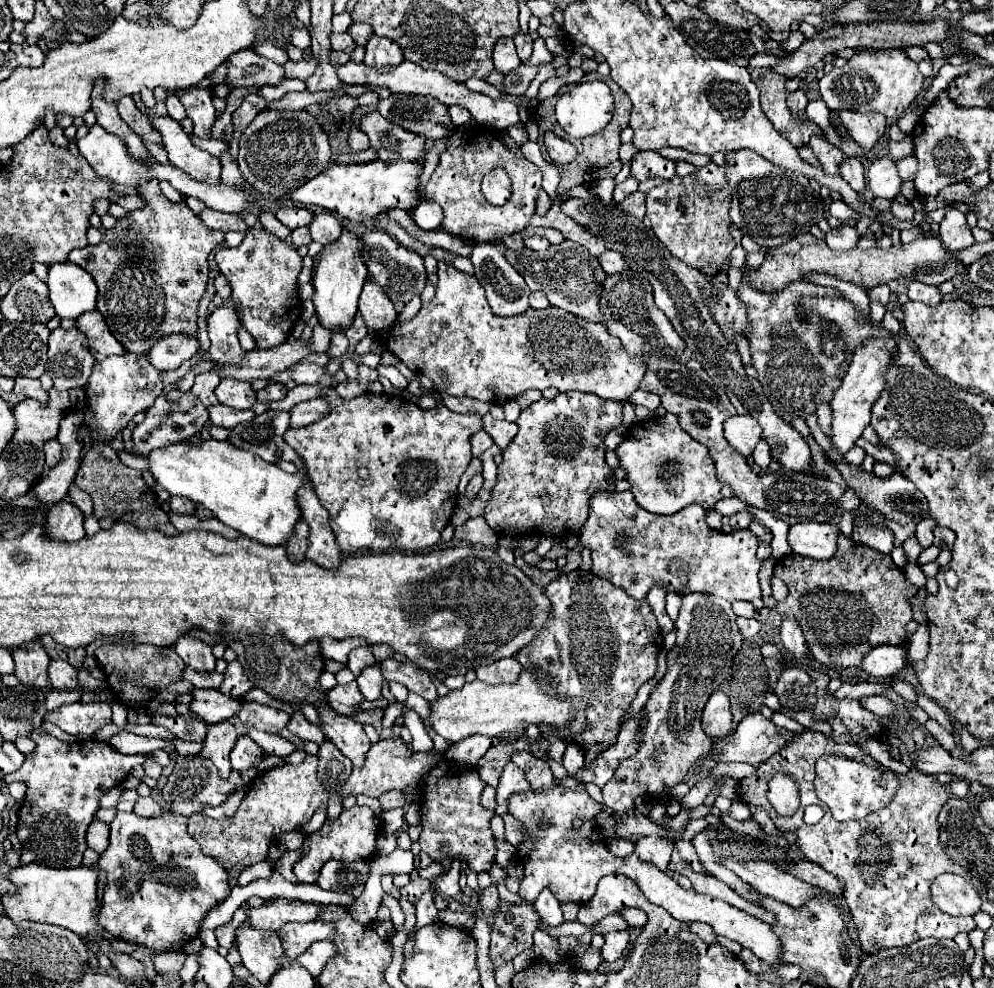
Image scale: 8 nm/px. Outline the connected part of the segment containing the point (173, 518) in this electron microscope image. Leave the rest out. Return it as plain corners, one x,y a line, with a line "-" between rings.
169,511
169,518
171,523
178,529
180,532
190,531
192,529
207,530
214,533
224,533
224,530
228,530
228,527
219,527
219,521
217,519
210,518
199,520
195,515
177,515

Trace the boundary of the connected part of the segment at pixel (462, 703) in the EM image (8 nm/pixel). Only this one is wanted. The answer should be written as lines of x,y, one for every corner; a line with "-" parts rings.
522,669
514,683
490,685
476,679
472,683
466,683
460,691
450,691
446,697
438,697
436,701
432,701
432,715
428,723
434,727
438,735
442,735
450,743
456,743
476,733
486,735
490,739
500,737
504,733
522,737
530,725
542,727
542,723
548,725
550,731
542,731
540,737
556,737
560,741
568,739
570,743
574,743
576,737
586,731
584,711
588,703
584,699
568,699
560,695
542,693
540,683
542,679
536,675
534,669

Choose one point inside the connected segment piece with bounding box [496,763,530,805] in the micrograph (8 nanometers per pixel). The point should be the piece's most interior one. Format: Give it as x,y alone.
512,780

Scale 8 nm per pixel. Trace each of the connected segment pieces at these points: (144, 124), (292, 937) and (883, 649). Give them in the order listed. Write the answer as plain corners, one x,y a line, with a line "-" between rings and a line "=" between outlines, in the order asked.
124,95
120,101
118,101
118,113
120,117
142,137
142,139
150,139
154,143
160,143
162,145
162,139
158,135
158,131
154,131
150,127
150,121
136,109
136,103
130,95
=
320,921
288,923
278,931
278,935
282,939
282,947
284,947
286,957
298,957
316,939
330,939
330,935
334,935
334,925
320,923
=
892,645
874,647
862,659
862,669
874,677
902,679
906,671
906,649

